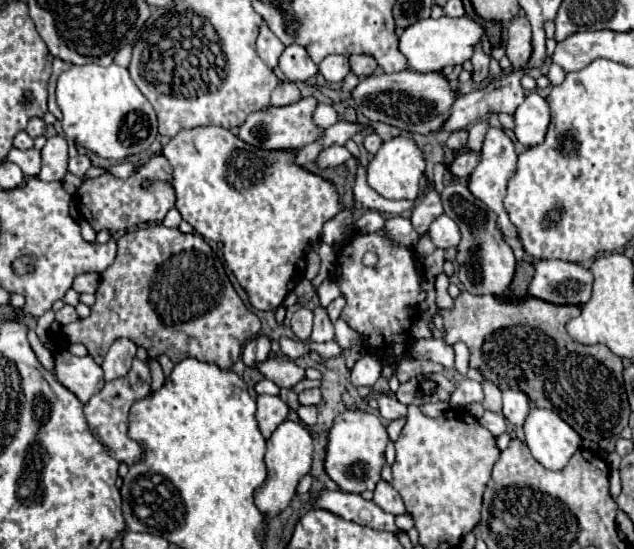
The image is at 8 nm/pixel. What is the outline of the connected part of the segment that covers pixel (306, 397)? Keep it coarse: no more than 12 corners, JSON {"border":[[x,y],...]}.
{"border":[[310,388],[298,394],[301,405],[318,405],[320,388]]}

